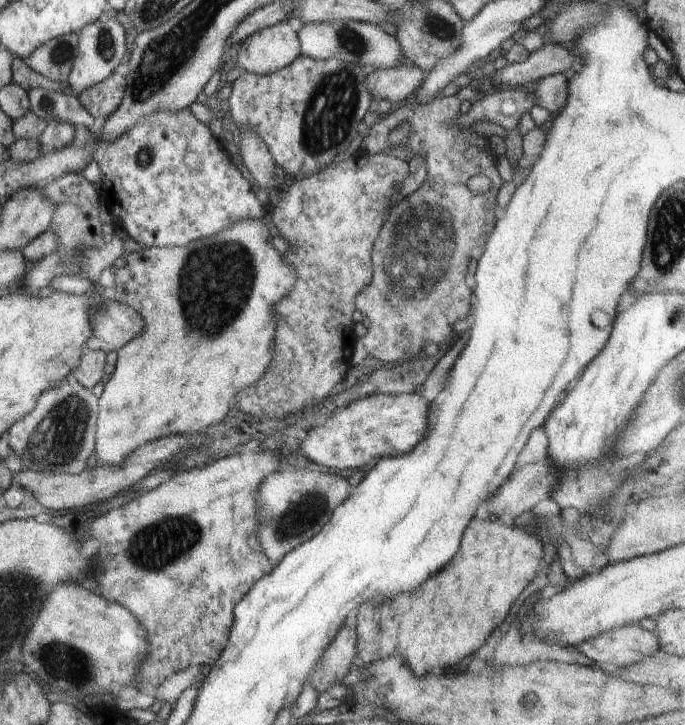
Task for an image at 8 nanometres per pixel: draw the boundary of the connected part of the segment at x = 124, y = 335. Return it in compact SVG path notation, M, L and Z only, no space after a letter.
M113 298L106 299L106 304L92 314L92 338L84 349L102 350L106 354L117 352L124 344L138 338L142 330L144 320L136 310Z

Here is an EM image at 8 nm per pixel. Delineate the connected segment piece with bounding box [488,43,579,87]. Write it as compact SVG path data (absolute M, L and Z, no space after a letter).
M544 43L540 50L531 53L522 63L499 62L497 69L489 77L489 82L507 83L511 87L521 87L528 82L539 82L546 76L567 74L578 63L577 56L570 48L558 44Z

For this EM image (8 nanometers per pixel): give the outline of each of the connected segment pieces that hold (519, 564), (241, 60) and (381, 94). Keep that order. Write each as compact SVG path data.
M474 517L470 522L472 524L466 528L456 556L446 564L444 572L432 576L428 584L418 586L410 593L400 592L398 596L384 600L380 606L374 606L372 602L362 602L364 608L358 608L360 612L356 618L357 654L362 660L362 666L372 664L374 660L388 658L390 654L400 654L402 658L406 658L416 676L433 674L436 668L452 668L466 656L480 650L490 632L506 619L512 604L542 568L545 544L525 528L520 528L516 522L512 526L506 526L500 518L492 521L474 520Z
M286 20L250 34L241 45L236 65L241 71L255 74L272 74L301 54L298 33Z
M405 62L400 68L375 69L366 78L370 99L388 100L397 104L403 102L422 84L420 66Z

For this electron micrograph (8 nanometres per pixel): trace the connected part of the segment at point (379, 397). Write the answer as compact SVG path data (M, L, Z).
M412 390L408 394L373 394L350 402L322 426L301 432L302 456L318 465L338 468L347 474L357 468L374 468L382 456L402 456L412 452L428 432L430 404L423 392Z

